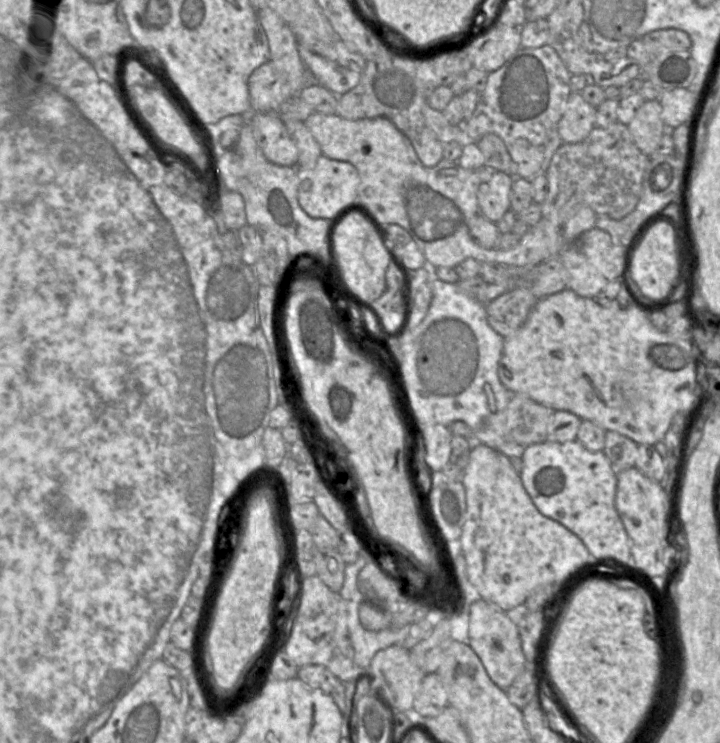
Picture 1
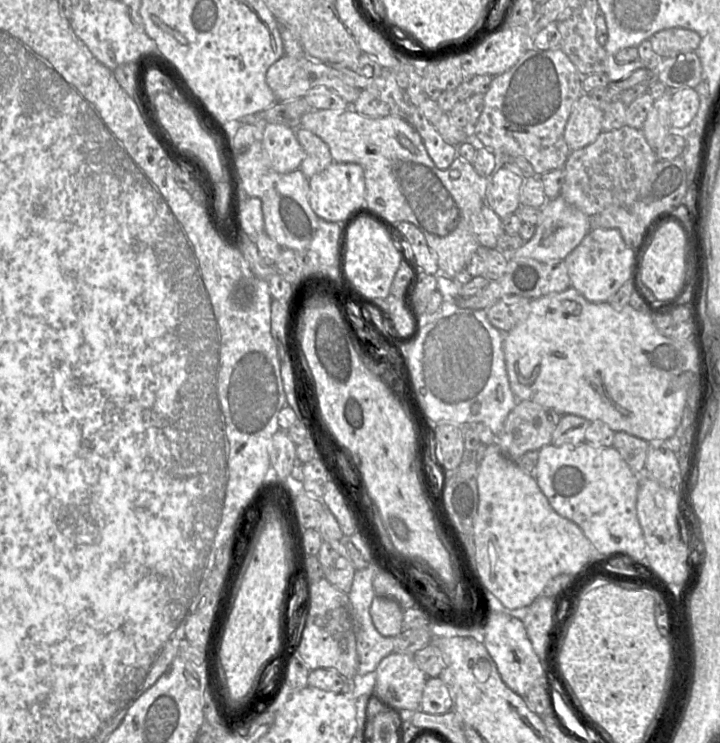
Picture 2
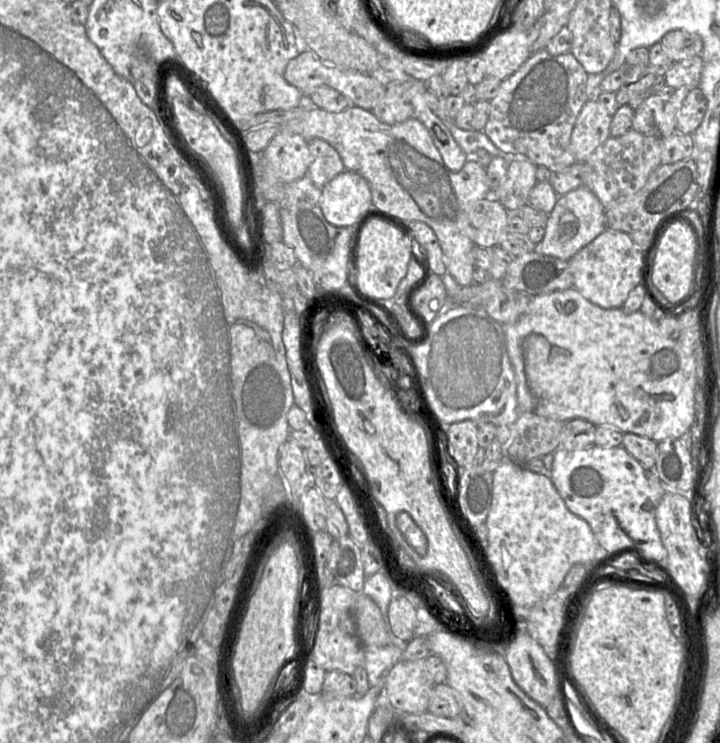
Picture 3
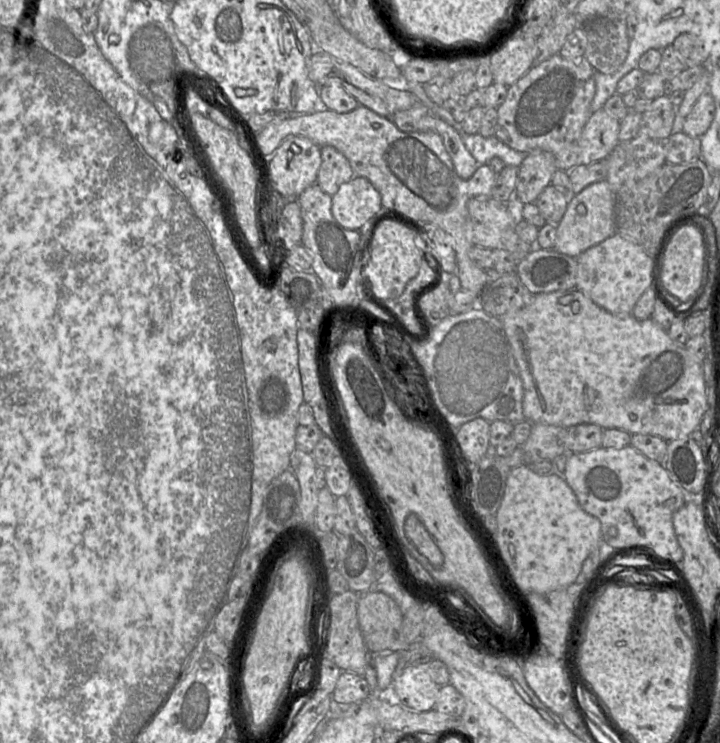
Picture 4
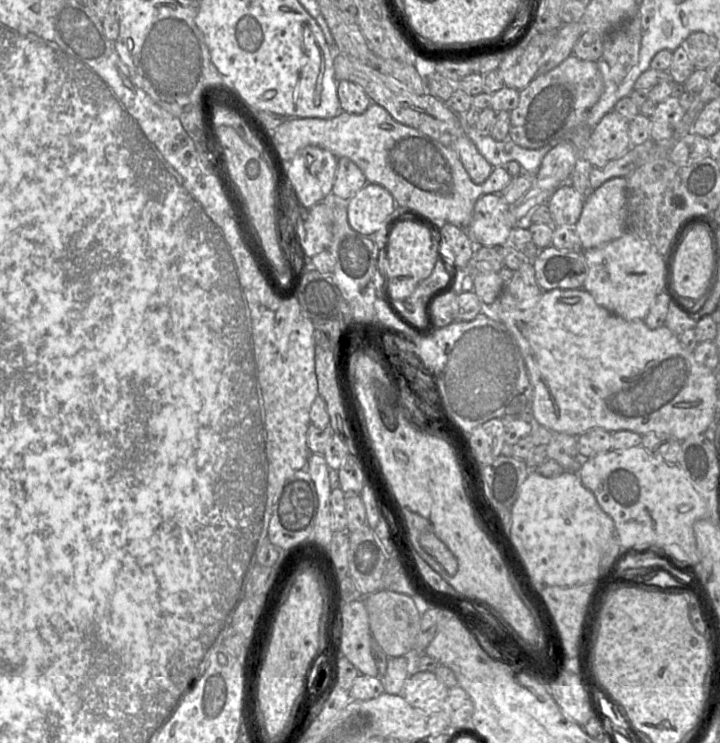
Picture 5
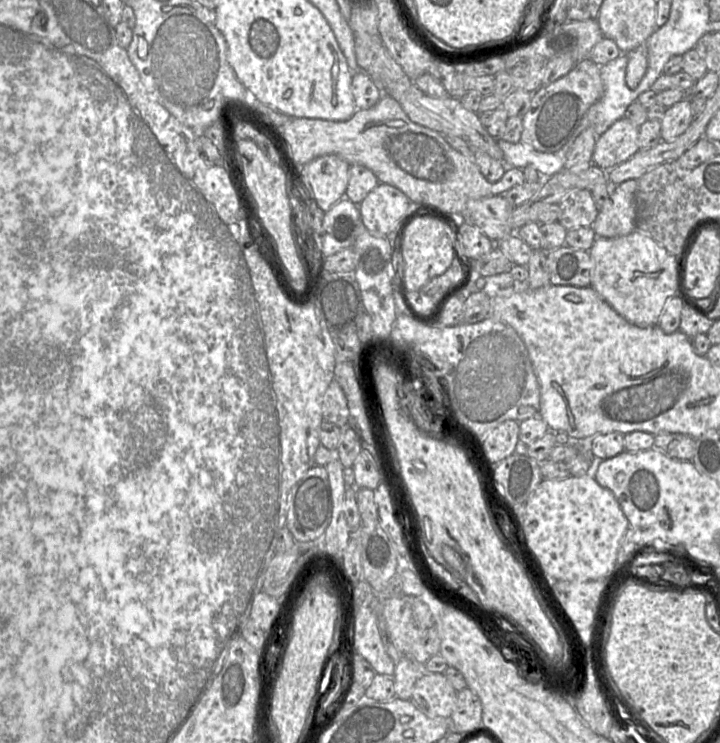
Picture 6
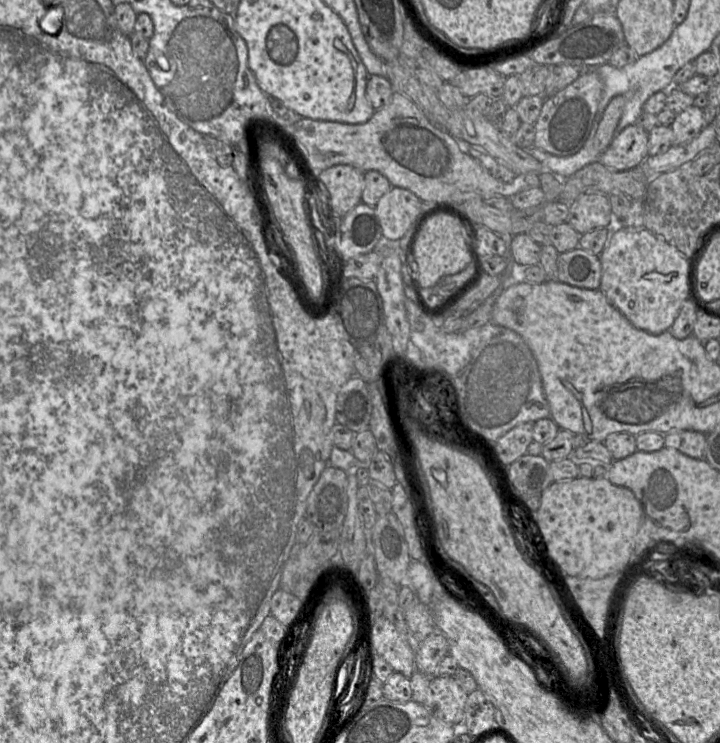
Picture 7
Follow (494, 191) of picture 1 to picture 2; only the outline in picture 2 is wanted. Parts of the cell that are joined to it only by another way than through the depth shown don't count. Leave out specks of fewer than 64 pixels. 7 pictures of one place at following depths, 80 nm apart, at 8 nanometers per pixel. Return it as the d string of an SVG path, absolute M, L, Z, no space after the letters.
M497 168L489 179L485 204L501 219L515 213L520 206L524 178L507 168Z

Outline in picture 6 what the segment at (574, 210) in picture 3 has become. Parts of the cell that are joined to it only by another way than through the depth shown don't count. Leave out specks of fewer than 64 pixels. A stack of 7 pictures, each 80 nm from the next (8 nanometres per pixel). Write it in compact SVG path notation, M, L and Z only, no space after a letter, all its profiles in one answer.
M636 179L611 186L609 197L599 207L597 217L590 226L596 238L622 237L636 230L636 189Z

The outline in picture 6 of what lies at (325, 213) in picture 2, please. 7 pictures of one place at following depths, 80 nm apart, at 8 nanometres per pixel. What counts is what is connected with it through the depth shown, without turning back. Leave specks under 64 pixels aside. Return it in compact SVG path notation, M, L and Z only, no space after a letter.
M379 183L358 205L363 226L367 232L376 237L387 237L407 223L409 215L421 204L413 204L398 188Z

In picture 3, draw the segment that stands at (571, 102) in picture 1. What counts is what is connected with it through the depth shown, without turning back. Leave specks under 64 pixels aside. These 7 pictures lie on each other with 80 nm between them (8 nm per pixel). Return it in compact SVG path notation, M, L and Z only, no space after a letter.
M588 100L580 111L571 134L571 151L577 162L584 162L600 145L611 137L612 115L597 101Z

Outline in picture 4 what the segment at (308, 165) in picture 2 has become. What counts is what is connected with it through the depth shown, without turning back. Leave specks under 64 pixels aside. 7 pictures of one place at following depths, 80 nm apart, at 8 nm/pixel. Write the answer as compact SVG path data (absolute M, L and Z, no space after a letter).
M332 146L321 147L321 165L316 184L322 191L333 196L340 186L350 181L355 174L348 159Z

